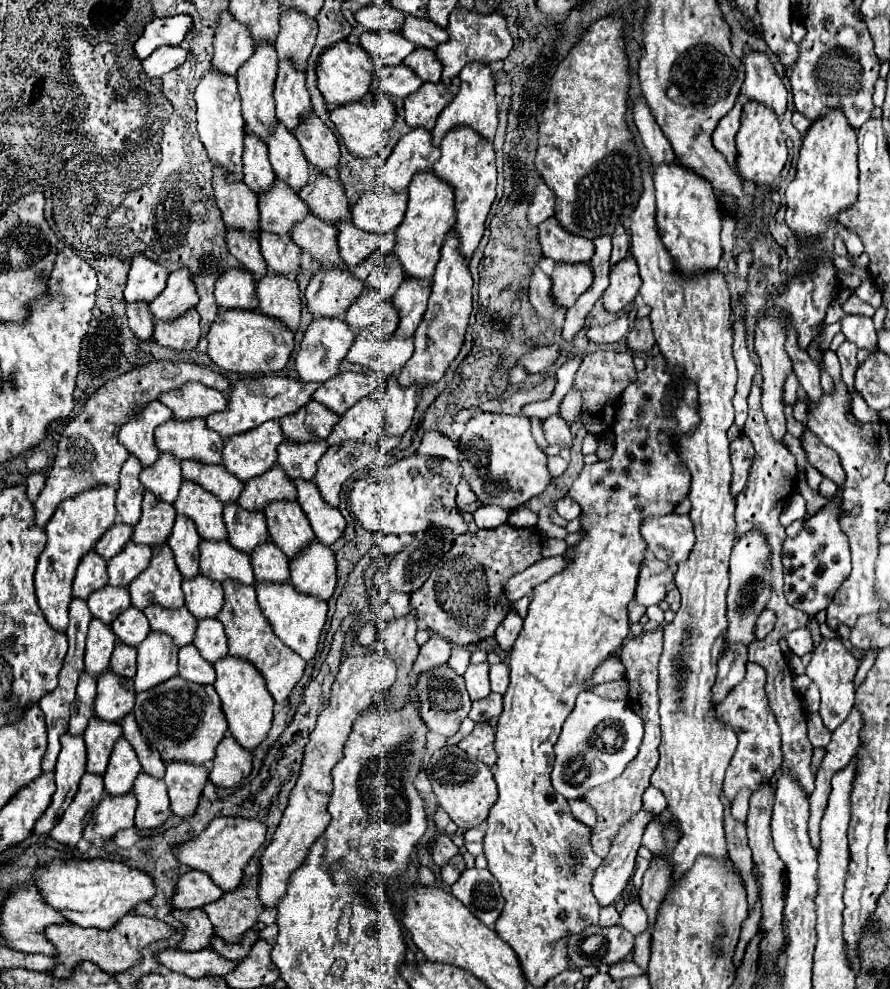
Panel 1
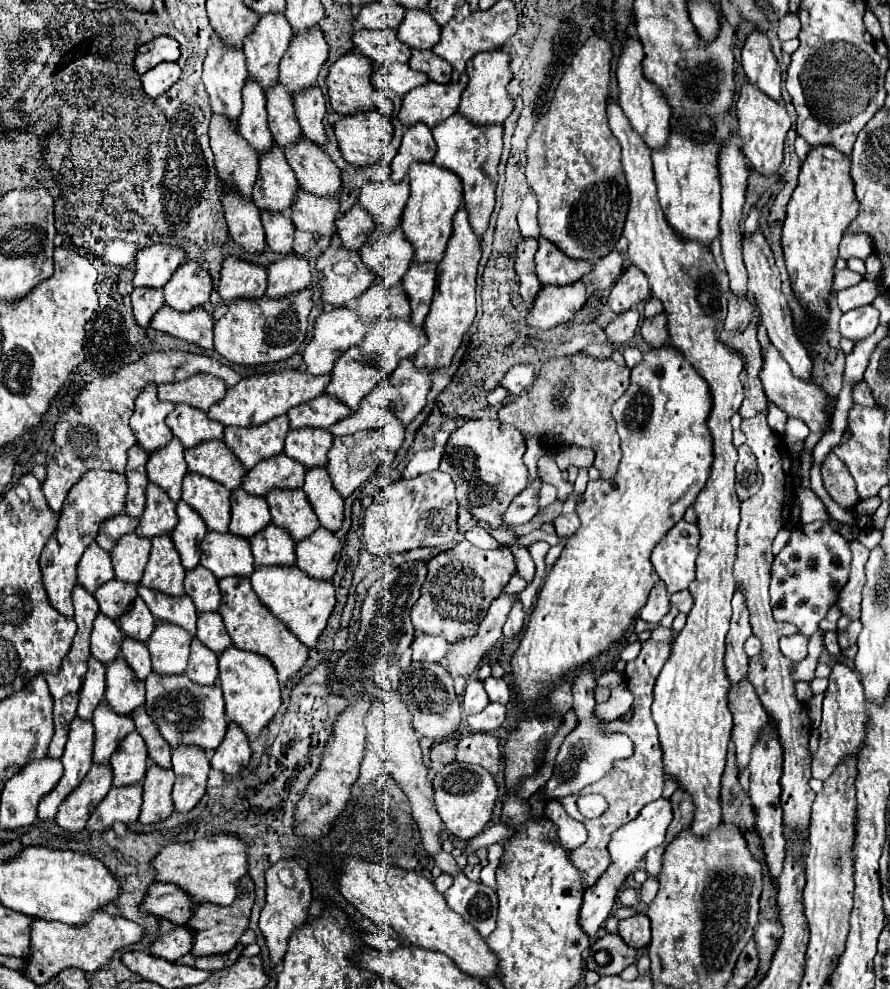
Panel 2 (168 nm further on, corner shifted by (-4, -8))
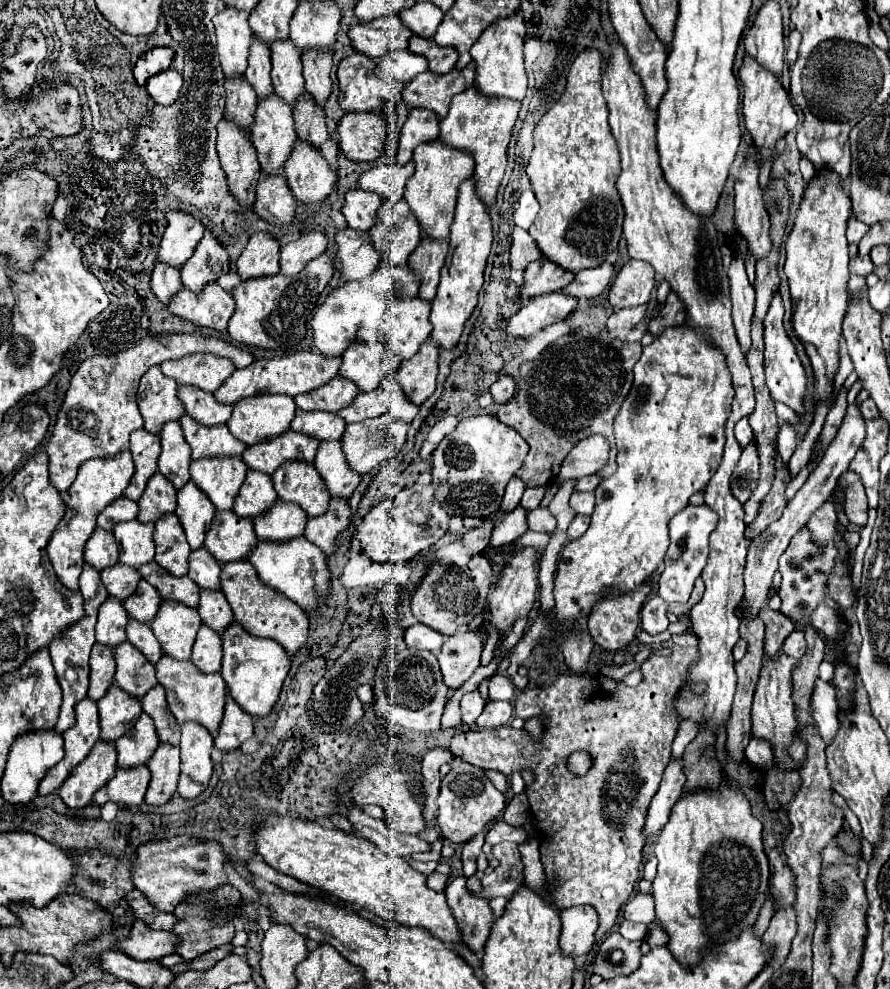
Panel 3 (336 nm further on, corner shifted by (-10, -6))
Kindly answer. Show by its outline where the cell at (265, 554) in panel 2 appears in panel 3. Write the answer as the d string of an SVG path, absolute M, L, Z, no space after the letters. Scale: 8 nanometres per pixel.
M278 501L262 519L254 519L254 531L262 541L284 543L302 537L306 521L306 513L300 507Z

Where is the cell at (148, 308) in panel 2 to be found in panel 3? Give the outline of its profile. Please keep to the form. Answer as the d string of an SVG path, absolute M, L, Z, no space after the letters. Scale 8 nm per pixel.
M156 265L152 271L152 277L150 277L150 289L160 303L168 303L172 299L172 295L182 289L180 271L174 271L174 267Z

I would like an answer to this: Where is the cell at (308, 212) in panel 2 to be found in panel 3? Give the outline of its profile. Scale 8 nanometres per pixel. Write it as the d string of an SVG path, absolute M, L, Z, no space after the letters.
M294 143L294 155L286 163L286 181L296 201L324 203L332 195L336 179L336 173L318 151L312 151L306 143Z

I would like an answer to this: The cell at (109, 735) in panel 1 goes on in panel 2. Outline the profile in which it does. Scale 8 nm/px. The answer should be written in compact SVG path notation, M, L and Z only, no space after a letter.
M102 703L94 717L94 761L96 763L108 763L110 755L116 751L120 741L134 731L132 717L120 717L120 713L112 713L110 705Z

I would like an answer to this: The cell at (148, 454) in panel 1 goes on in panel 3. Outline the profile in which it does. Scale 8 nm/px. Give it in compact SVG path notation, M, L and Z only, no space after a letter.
M150 367L150 371L140 379L138 405L144 417L144 429L158 435L164 423L178 421L184 415L184 407L176 397L178 385L166 379L160 367Z

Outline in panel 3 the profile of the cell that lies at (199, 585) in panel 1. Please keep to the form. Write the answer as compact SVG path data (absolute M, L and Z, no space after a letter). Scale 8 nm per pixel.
M202 547L198 551L190 553L190 573L188 577L200 587L200 589L220 589L220 563L208 555L208 551Z

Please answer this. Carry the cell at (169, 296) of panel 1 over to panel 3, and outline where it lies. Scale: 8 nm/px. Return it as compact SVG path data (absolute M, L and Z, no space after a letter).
M206 231L192 259L188 259L186 267L180 271L182 287L190 289L192 293L200 293L208 283L218 281L228 269L226 249L210 235L210 231Z

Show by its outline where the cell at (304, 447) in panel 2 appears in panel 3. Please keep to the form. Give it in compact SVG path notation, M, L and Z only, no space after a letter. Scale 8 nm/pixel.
M296 411L292 431L304 433L316 441L334 441L342 439L346 423L338 419L338 415L330 415L326 411Z

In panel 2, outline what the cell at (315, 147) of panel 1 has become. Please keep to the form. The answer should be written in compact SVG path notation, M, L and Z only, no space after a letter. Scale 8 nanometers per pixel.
M314 85L312 89L304 89L304 93L298 93L294 97L294 109L302 133L316 145L324 145L328 141L322 125L322 119L326 115L326 103L320 87Z

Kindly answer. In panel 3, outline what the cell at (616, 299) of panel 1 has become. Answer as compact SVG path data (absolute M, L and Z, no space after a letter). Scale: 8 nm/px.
M628 261L616 275L608 299L614 309L646 305L656 285L654 269L646 261Z

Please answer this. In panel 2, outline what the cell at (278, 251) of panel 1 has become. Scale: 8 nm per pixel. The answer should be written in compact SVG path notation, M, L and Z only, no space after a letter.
M262 213L260 215L264 231L266 231L266 243L276 253L292 253L292 241L294 241L294 225L284 213Z

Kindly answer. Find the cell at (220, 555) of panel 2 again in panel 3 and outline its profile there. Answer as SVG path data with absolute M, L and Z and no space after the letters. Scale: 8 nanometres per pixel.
M216 511L204 547L214 555L214 559L218 559L218 563L248 559L256 545L258 539L250 519L238 519L232 511Z

